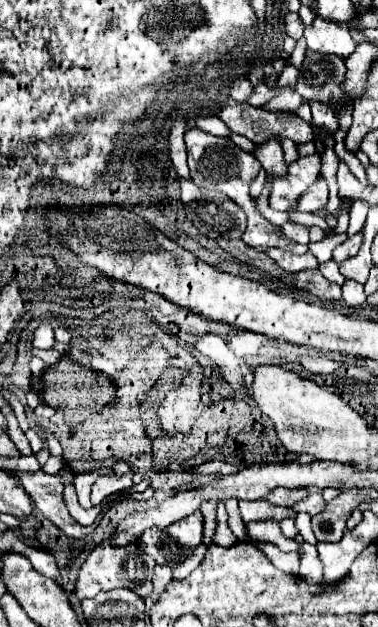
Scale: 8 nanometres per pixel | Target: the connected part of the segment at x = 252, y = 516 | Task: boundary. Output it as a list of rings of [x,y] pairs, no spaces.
[[[241,501],[239,511],[241,511],[241,517],[243,517],[245,523],[257,523],[257,521],[277,521],[277,523],[281,523],[283,519],[293,519],[295,517],[293,509],[277,507],[269,501],[261,501],[261,503]]]

